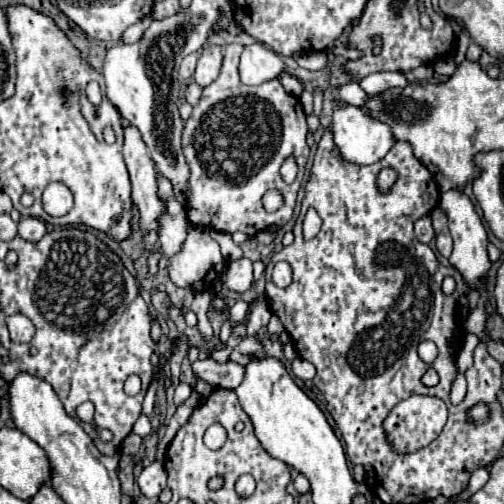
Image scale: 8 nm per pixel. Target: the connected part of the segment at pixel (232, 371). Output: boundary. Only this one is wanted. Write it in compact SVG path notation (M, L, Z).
M207 358L207 360L197 360L193 366L193 372L195 376L203 378L205 382L209 382L213 388L229 388L229 390L235 390L241 380L243 380L243 366L235 364L235 362L217 362L213 358Z

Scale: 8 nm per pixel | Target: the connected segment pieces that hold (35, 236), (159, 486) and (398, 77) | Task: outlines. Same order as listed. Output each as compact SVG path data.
M25 216L25 218L21 218L21 222L19 222L19 236L25 238L25 240L37 242L37 240L41 240L41 238L45 236L45 232L47 232L45 224L43 224L41 220L37 220L37 218Z
M151 462L143 468L143 472L137 478L137 484L141 488L141 494L147 498L157 498L161 490L167 488L167 472L161 462Z
M375 72L361 80L361 88L371 96L381 94L389 88L405 88L405 84L407 78L401 72Z

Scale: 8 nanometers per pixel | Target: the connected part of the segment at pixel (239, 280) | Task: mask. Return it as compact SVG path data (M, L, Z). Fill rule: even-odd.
M249 258L229 262L227 270L221 276L223 284L233 292L239 292L239 294L247 292L253 286L253 270L251 270L251 266L253 266L253 262Z

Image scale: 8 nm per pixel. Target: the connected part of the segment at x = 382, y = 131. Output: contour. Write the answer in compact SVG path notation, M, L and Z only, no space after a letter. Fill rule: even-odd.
M341 98L333 100L333 136L337 148L341 150L341 156L355 164L375 164L395 144L389 124L381 124L379 120L373 120L373 116L369 116L367 110L359 106L351 106Z

